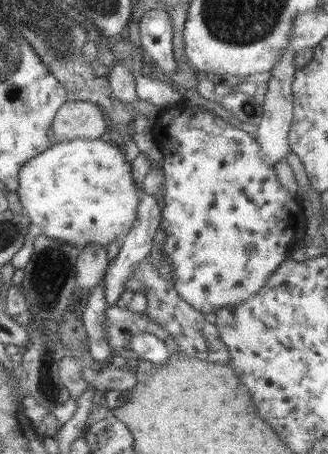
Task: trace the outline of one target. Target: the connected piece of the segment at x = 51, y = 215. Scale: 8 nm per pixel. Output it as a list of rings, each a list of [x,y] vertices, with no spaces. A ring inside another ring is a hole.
[[[110,137],[57,141],[21,167],[16,193],[36,232],[59,243],[73,245],[79,250],[87,245],[103,245],[107,250],[109,243],[118,239],[127,229],[131,229],[133,221],[137,221],[137,207],[141,195],[131,167],[132,163],[127,162],[123,146]]]

